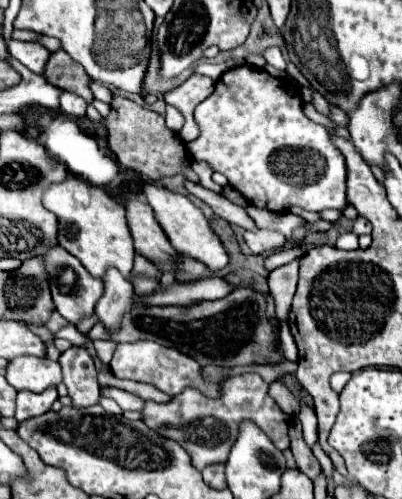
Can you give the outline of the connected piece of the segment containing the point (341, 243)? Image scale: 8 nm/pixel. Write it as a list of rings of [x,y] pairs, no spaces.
[[[352,232],[340,234],[340,238],[338,238],[338,242],[336,242],[336,248],[342,248],[342,250],[356,250],[356,248],[358,248],[358,236],[352,234]]]

